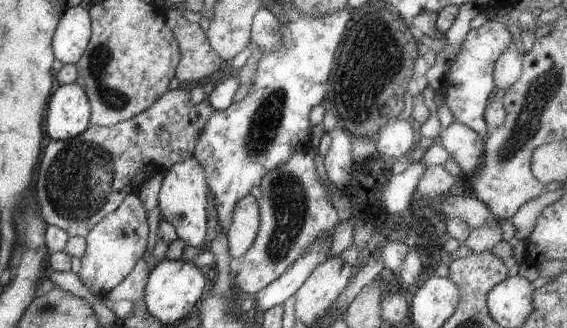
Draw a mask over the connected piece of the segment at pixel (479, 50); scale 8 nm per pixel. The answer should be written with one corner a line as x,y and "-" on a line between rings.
488,19
477,29
469,29
441,87
444,91
445,105
451,111
452,121
469,127
482,138
487,135
483,112
495,91
492,78
495,61
512,39
507,26
505,23

